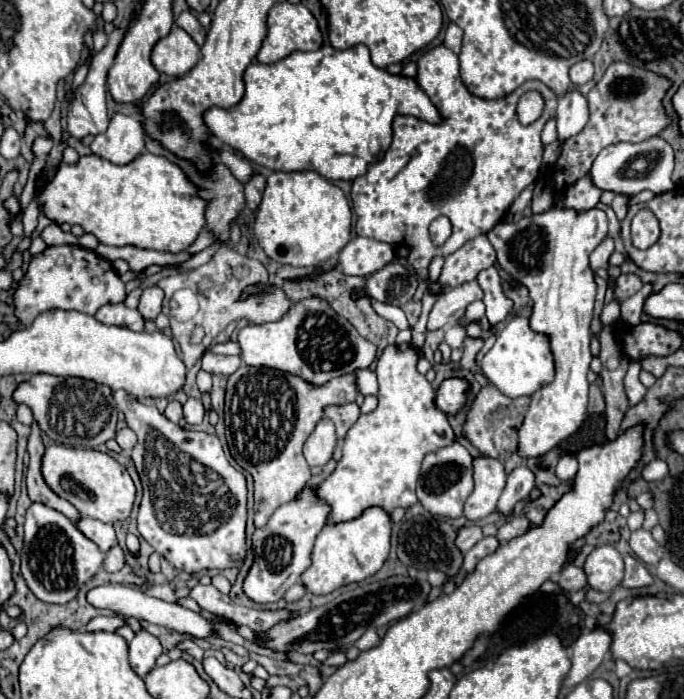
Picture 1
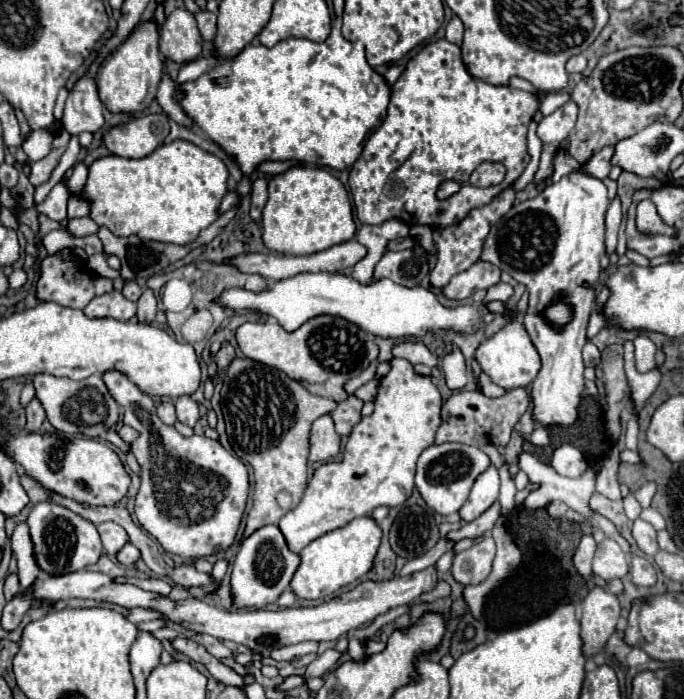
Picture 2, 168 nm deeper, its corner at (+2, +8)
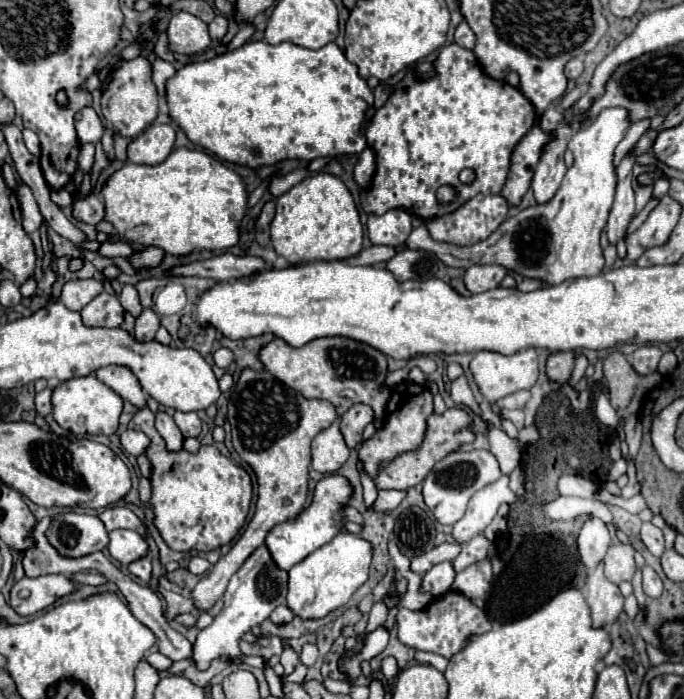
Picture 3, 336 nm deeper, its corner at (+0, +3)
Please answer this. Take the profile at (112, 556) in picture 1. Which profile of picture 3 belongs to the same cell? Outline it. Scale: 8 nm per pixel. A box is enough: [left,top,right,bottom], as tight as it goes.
[128,557,152,583]

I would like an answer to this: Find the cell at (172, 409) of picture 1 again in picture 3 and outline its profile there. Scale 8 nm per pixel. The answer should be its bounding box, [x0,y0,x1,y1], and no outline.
[156,413,184,451]

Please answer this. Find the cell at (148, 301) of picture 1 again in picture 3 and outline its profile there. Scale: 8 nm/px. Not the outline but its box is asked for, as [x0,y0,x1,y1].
[134,309,160,341]

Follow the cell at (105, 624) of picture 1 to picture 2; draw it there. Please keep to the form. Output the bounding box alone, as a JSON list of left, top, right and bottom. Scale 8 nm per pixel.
[124,608,160,624]

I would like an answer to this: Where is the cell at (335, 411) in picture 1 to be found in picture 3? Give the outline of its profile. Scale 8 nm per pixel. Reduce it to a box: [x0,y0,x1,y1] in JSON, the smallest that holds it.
[340,403,374,449]

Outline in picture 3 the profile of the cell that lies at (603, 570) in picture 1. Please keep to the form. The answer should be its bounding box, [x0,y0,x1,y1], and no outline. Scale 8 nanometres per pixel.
[604,545,636,583]

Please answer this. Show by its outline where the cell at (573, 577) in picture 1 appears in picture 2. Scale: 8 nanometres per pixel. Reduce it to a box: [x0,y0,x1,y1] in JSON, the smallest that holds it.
[572,536,596,578]

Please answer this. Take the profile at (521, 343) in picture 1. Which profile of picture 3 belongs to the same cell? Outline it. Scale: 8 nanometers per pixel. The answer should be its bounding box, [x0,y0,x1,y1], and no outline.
[470,349,538,403]

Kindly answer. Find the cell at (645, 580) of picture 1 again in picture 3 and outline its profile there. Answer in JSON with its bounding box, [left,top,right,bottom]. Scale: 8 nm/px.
[642,565,662,599]

